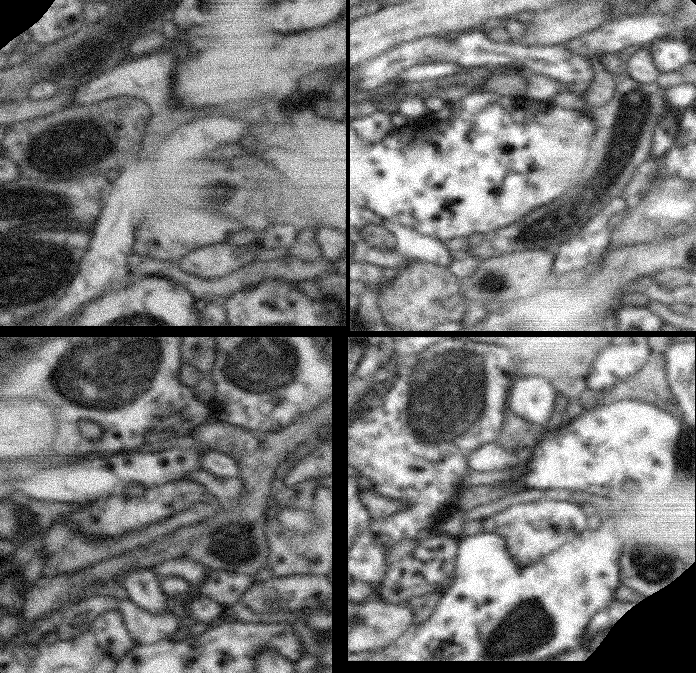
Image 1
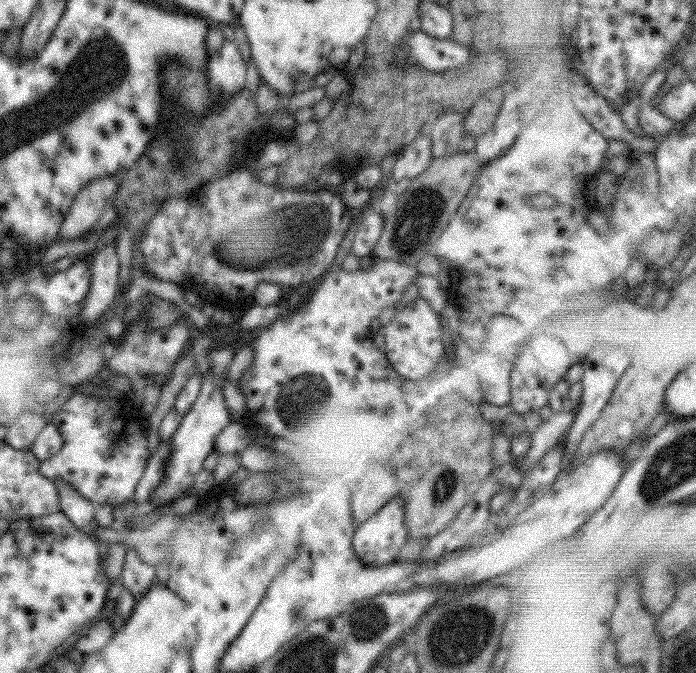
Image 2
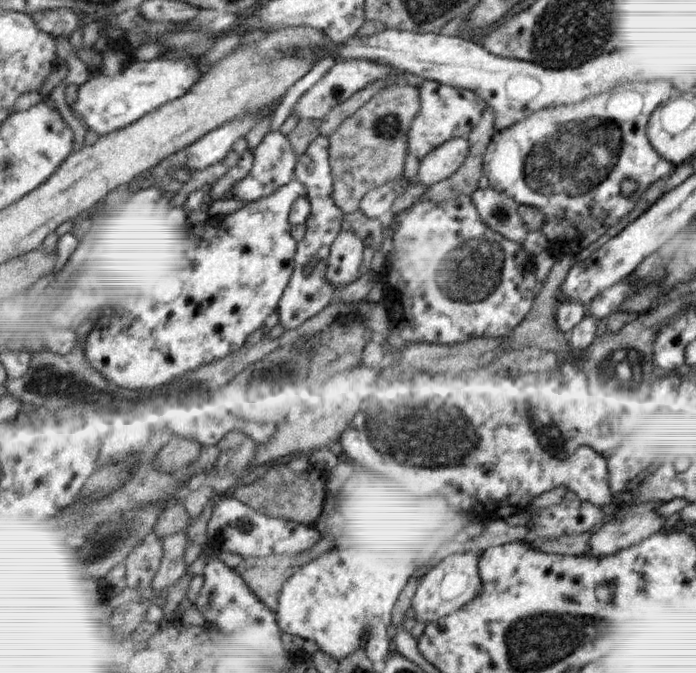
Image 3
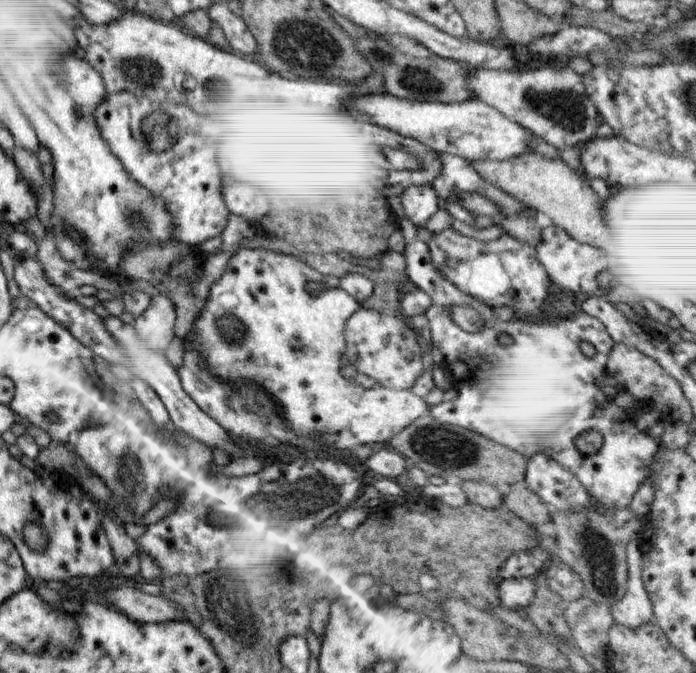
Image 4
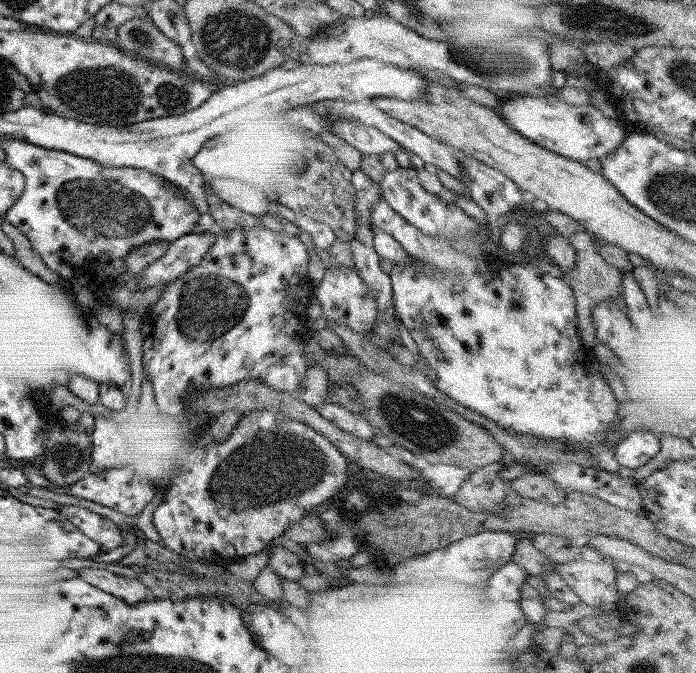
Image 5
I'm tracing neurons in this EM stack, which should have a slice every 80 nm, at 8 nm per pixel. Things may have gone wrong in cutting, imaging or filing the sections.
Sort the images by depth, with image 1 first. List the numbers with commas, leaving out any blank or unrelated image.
1, 3, 5, 2, 4

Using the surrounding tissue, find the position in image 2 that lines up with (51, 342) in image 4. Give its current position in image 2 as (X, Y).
(117, 477)

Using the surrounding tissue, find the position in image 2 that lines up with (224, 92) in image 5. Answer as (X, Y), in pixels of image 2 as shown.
(416, 595)

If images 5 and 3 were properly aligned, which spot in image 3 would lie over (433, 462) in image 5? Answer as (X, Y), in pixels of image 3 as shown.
(278, 413)

